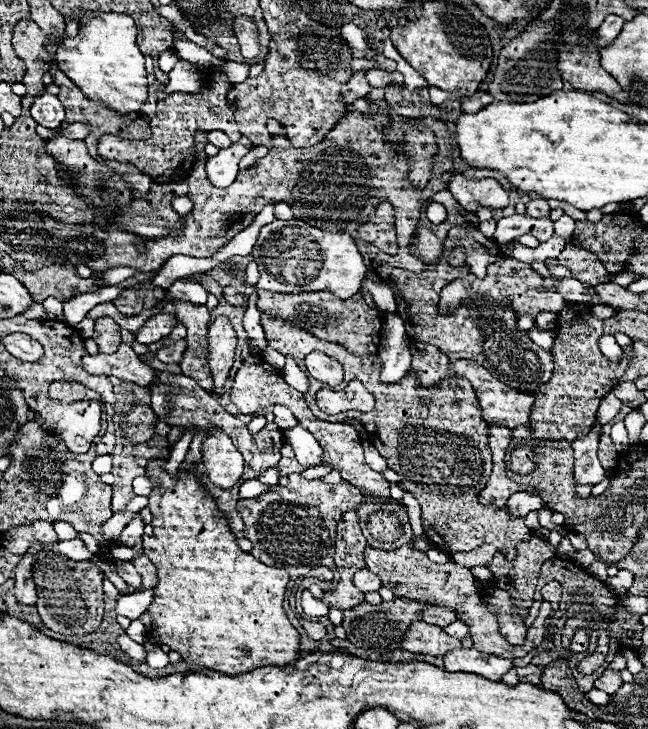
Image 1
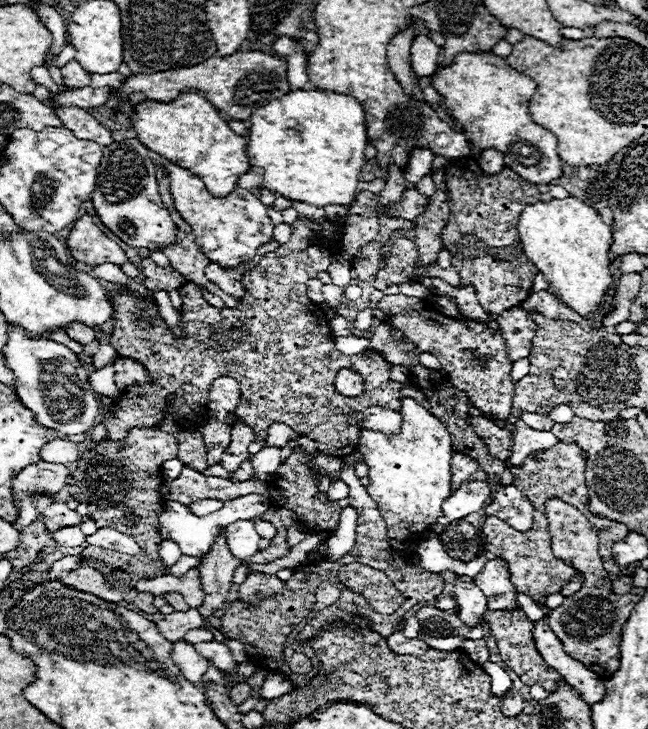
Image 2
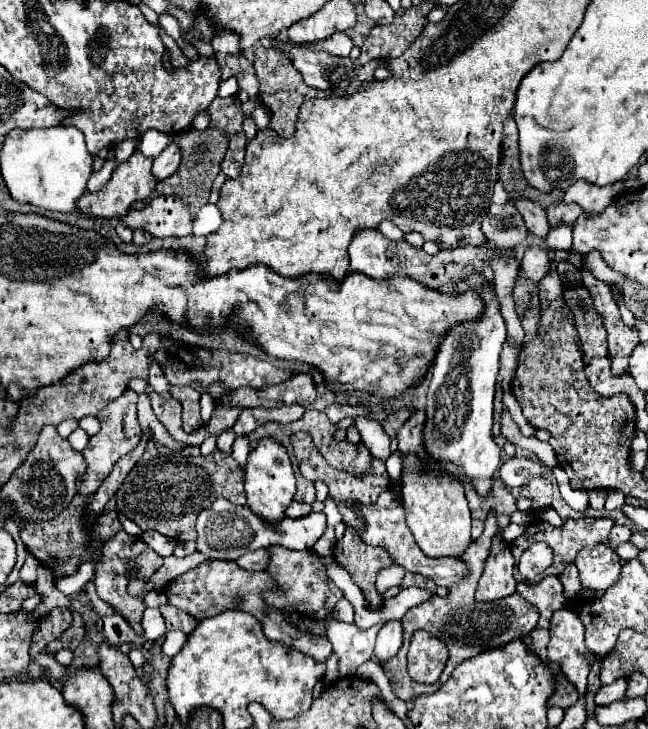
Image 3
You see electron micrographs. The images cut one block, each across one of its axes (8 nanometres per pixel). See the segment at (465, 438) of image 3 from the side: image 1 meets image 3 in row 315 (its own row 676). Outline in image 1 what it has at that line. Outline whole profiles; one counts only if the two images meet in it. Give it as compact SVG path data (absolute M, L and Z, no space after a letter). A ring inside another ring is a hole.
M456 648L444 654L444 668L448 672L470 672L490 680L500 680L506 670L514 668L510 658L478 652L476 648Z

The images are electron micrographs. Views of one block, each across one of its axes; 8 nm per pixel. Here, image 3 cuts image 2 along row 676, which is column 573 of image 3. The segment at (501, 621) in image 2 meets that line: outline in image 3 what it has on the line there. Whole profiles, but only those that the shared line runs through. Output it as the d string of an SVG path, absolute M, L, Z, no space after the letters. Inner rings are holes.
M570 518L564 522L564 528L548 526L534 534L526 532L524 536L520 536L518 540L512 542L512 550L522 552L532 542L546 542L554 552L554 562L543 572L543 577L560 576L562 570L574 560L578 550L582 550L584 546L594 546L594 544L606 542L608 534L612 530L612 524L614 522L610 518L598 518L598 520L592 520L592 518L572 520Z

